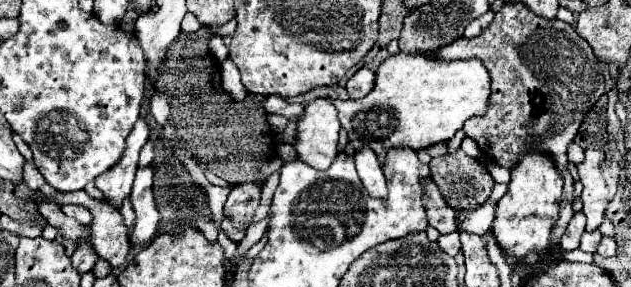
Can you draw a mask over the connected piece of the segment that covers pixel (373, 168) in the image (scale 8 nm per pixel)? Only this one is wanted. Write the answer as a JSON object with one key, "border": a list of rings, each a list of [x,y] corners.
{"border":[[[369,149],[357,151],[355,153],[355,165],[357,165],[357,173],[359,173],[367,193],[371,197],[386,199],[388,195],[388,189],[385,187],[387,186],[386,180],[373,151],[369,151]]]}

